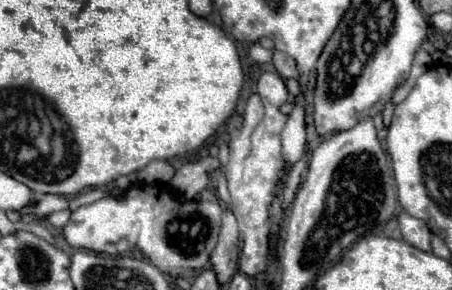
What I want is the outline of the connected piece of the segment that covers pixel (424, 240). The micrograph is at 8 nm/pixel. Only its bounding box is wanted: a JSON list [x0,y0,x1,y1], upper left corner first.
[397,212,431,252]

